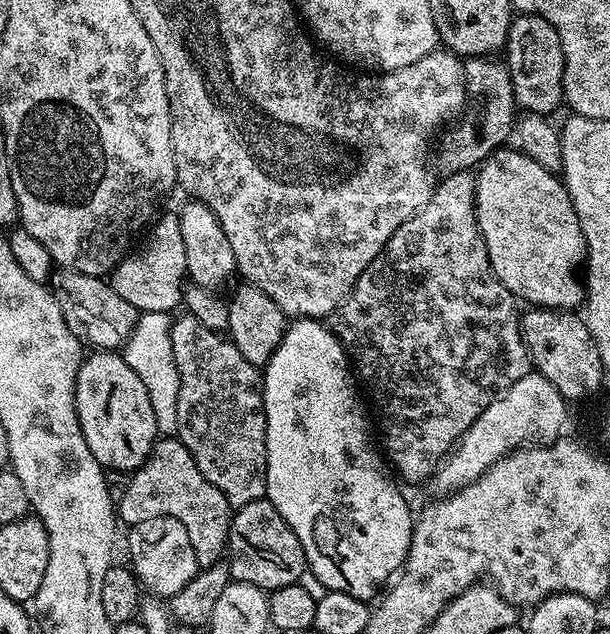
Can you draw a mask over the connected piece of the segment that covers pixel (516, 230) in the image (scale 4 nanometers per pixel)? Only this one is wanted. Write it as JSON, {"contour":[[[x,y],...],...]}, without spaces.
{"contour":[[[499,149],[482,160],[474,180],[474,212],[478,228],[488,249],[490,270],[519,300],[527,299],[534,307],[574,309],[583,302],[580,264],[586,254],[586,242],[572,209],[566,184],[555,172],[544,169],[520,149]]]}

